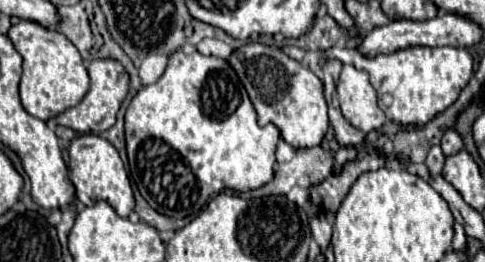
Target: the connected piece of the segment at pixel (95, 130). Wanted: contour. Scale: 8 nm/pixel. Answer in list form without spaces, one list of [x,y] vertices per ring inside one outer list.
[[[113,58],[93,60],[93,62],[89,62],[87,70],[89,70],[89,76],[91,76],[89,92],[85,94],[85,98],[77,106],[73,106],[73,108],[65,110],[63,114],[59,114],[55,118],[55,122],[61,124],[61,126],[67,126],[67,128],[73,128],[79,134],[83,134],[83,132],[85,134],[101,134],[101,132],[109,130],[115,124],[117,110],[121,108],[121,102],[125,100],[125,96],[129,92],[129,74]]]

